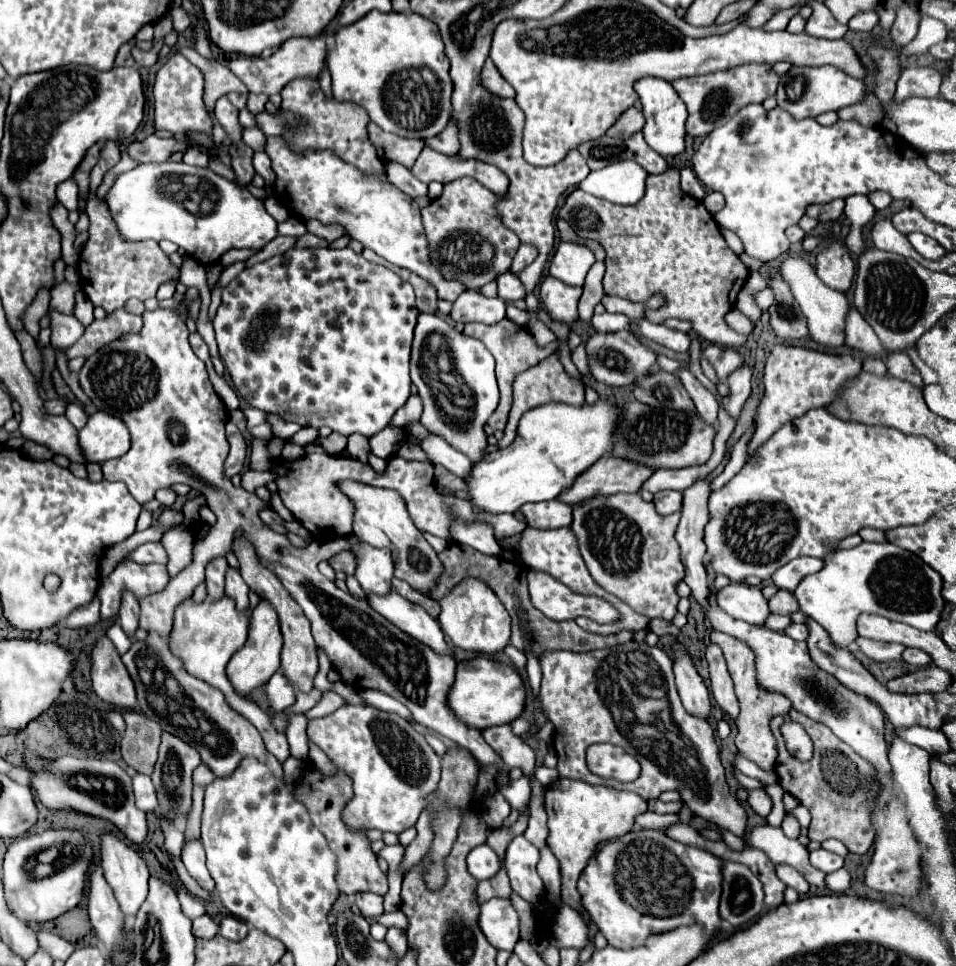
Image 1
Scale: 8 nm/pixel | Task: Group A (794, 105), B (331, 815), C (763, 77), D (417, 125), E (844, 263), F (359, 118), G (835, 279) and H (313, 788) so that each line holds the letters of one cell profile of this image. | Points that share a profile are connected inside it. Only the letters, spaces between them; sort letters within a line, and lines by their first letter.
A
B H
C
D
E G
F

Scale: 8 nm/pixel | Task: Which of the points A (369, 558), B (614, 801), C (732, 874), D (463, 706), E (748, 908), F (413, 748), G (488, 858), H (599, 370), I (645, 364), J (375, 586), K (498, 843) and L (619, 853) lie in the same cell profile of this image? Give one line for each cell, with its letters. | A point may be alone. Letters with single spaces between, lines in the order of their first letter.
A J
B
C E
D
F
G
H I
K
L

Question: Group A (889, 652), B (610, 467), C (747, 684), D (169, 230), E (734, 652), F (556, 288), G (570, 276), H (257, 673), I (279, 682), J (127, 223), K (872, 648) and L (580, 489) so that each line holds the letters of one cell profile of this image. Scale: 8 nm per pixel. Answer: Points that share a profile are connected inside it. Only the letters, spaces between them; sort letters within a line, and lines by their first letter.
A K
B L
C E
D J
F
G
H
I

